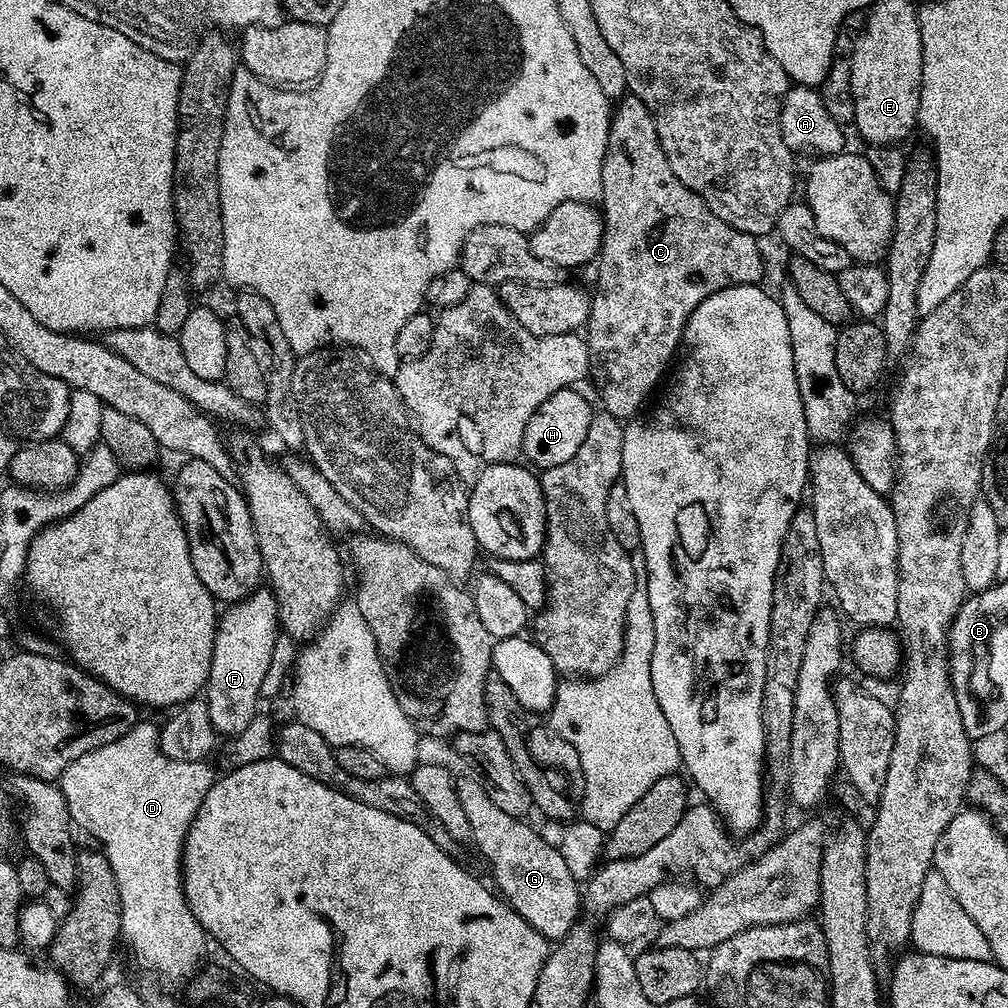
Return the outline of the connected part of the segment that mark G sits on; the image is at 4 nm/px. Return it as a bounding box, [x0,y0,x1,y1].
[456,779,582,942]

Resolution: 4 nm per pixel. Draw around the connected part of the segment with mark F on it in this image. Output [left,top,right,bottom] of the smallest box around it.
[206,586,281,737]

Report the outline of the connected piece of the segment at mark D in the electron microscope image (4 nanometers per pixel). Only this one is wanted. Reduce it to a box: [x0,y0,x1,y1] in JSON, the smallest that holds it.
[58,722,214,981]

